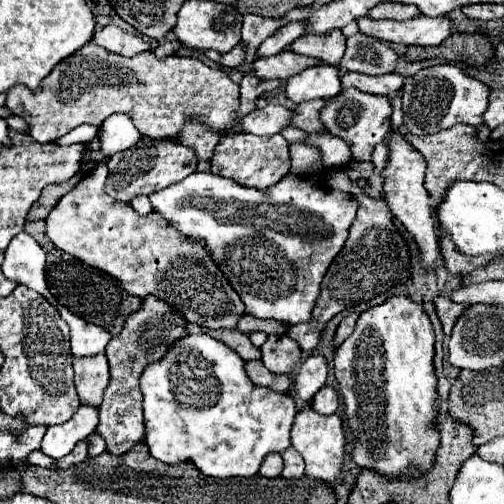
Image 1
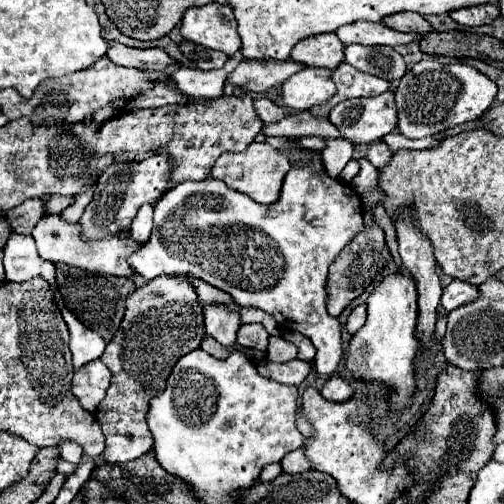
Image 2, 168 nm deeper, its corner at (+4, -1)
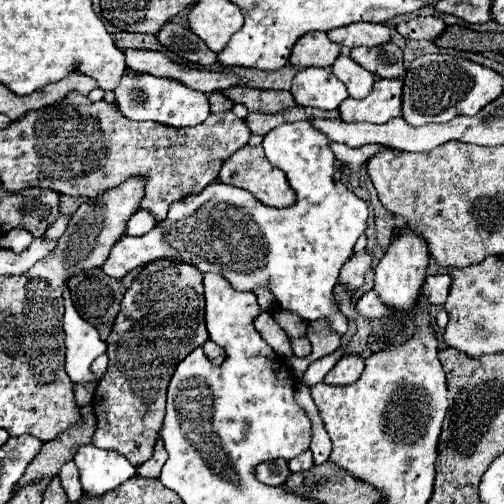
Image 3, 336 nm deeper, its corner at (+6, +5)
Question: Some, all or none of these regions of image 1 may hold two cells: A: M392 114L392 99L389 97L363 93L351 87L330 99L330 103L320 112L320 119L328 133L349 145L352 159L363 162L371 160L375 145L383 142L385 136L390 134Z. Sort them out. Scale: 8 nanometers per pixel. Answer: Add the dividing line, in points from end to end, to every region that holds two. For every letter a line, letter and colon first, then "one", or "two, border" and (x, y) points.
A: one

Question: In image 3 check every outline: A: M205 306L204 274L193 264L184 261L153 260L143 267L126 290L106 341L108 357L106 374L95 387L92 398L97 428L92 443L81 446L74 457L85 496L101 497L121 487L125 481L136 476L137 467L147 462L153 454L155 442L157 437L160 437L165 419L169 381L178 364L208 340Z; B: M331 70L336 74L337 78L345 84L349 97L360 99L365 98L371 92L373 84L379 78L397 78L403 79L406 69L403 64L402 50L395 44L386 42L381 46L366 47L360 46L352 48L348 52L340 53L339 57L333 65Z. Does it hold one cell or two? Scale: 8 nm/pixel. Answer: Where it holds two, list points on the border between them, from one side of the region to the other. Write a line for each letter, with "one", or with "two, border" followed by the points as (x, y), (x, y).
A: two, border (92, 443), (101, 448), (117, 451), (136, 467)
B: two, border (348, 51), (350, 57), (356, 63), (367, 69), (376, 78)

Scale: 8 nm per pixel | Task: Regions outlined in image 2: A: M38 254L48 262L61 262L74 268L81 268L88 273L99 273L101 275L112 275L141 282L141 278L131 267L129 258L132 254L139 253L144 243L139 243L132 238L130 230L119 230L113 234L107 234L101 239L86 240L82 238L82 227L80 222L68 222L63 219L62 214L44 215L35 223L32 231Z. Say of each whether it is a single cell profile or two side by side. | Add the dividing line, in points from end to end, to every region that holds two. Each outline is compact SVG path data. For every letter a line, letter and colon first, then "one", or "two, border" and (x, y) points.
A: one

